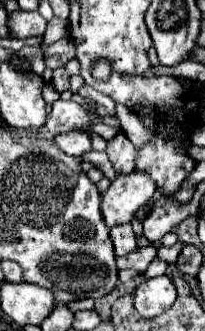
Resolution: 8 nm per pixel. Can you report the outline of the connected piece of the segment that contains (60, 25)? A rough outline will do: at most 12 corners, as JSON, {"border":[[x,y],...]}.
{"border":[[48,21],[40,47],[68,35],[68,21]]}

